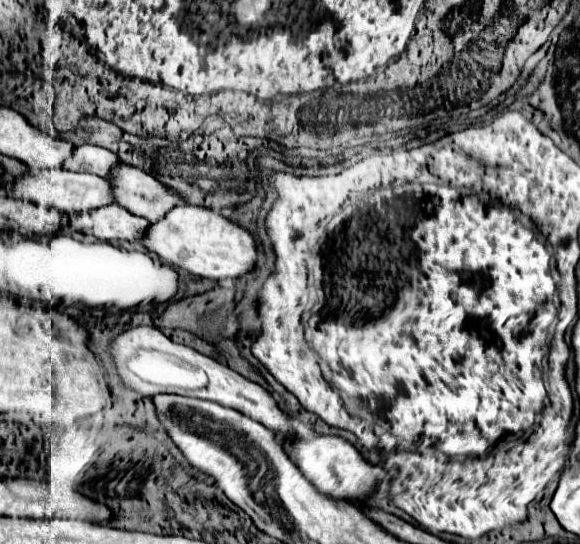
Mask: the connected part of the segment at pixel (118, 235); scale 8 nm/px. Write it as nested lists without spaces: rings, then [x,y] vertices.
[[[114,189],[114,203],[100,207],[100,211],[90,211],[86,215],[78,215],[72,219],[74,231],[94,235],[104,241],[134,241],[138,243],[148,229],[148,221],[144,217],[136,217],[130,211],[122,211],[117,204],[118,191]]]

